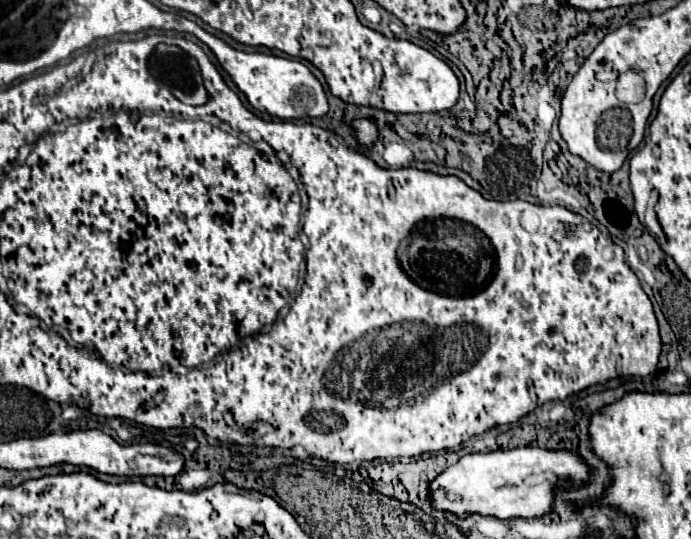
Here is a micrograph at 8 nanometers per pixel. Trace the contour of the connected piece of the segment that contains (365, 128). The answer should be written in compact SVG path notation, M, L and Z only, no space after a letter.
M361 118L361 120L355 120L353 122L353 128L357 132L357 140L363 144L363 146L371 146L373 140L377 138L377 126L367 120L367 118Z

